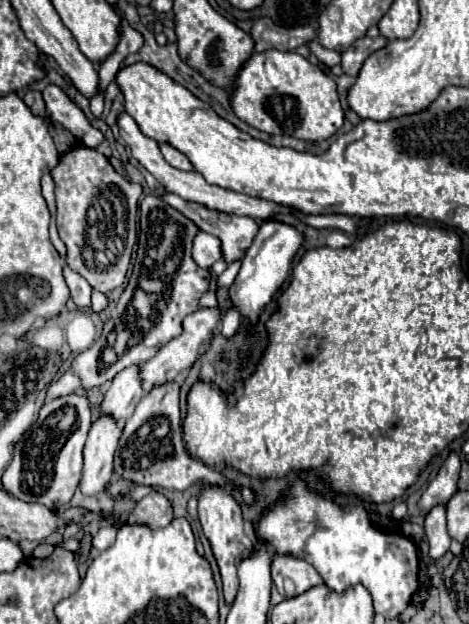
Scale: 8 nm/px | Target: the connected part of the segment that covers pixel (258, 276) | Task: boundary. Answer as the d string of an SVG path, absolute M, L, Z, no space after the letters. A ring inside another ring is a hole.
M261 221L257 237L253 239L253 245L247 249L243 257L241 271L235 283L229 287L233 305L241 311L241 315L247 321L255 321L263 305L267 305L273 299L273 295L281 289L283 281L289 277L291 261L303 243L305 243L305 235L297 227L281 221Z

